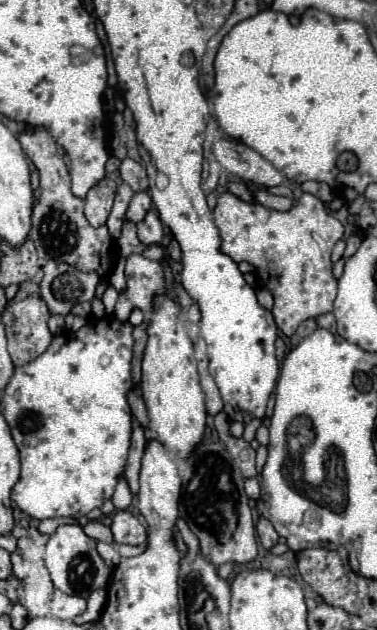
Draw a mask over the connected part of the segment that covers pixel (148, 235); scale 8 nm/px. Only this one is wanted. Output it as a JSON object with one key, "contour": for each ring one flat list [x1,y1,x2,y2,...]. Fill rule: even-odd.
{"contour":[[150,210,146,214,146,218,142,222,138,222,138,240,142,240,142,244,150,246,150,244,158,244,162,240,162,222,158,218,158,214,154,210]]}

